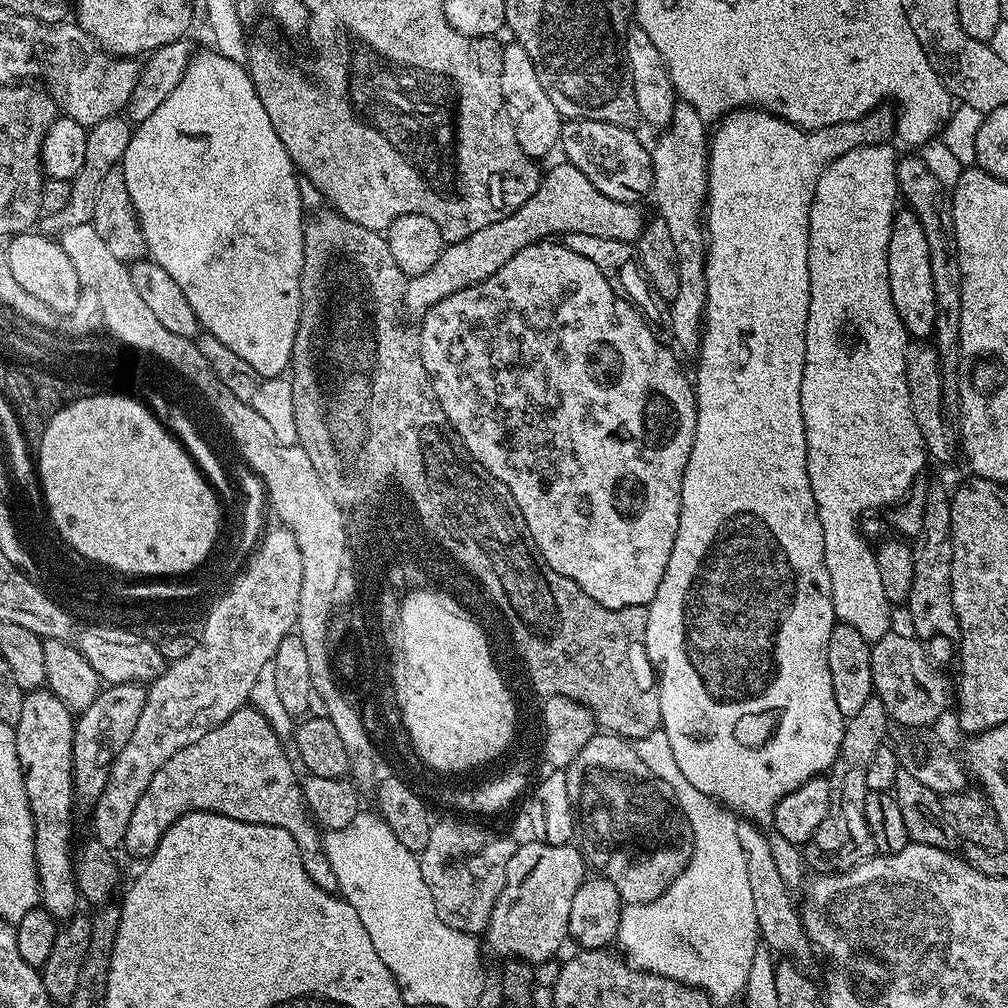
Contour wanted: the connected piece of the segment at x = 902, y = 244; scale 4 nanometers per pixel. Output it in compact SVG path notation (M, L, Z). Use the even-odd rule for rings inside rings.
M910 210L897 211L892 220L890 230L890 246L888 247L888 277L890 278L890 298L894 298L894 306L902 318L904 328L909 337L924 342L934 333L934 274L930 274L930 245L926 242L926 233L922 230L922 222Z

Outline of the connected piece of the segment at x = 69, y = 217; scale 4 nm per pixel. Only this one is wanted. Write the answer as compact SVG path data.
M123 115L111 116L87 129L86 160L82 165L81 172L71 180L70 202L63 210L58 210L58 214L43 217L42 228L45 233L59 234L70 226L82 226L91 221L94 206L98 206L98 186L102 186L105 172L113 171L123 161L124 151L130 142L133 131L133 125Z

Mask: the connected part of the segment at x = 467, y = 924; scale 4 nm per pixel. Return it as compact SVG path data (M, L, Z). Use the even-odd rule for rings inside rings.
M441 825L433 832L431 844L419 853L422 878L426 886L430 886L438 918L442 918L446 926L473 934L483 933L487 928L494 902L498 902L498 894L502 894L506 882L505 860L518 847L517 841L512 841L508 836L499 836L498 832L487 830L482 833L475 832L473 828Z

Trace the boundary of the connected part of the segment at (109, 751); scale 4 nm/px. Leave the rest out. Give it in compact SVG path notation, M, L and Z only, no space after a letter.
M110 684L101 687L100 692L86 706L84 712L75 717L74 738L72 739L72 790L77 805L95 809L102 797L109 791L112 779L112 767L122 754L126 742L130 742L130 734L134 734L134 726L138 726L138 718L142 718L142 706L146 706L146 688L142 684Z

